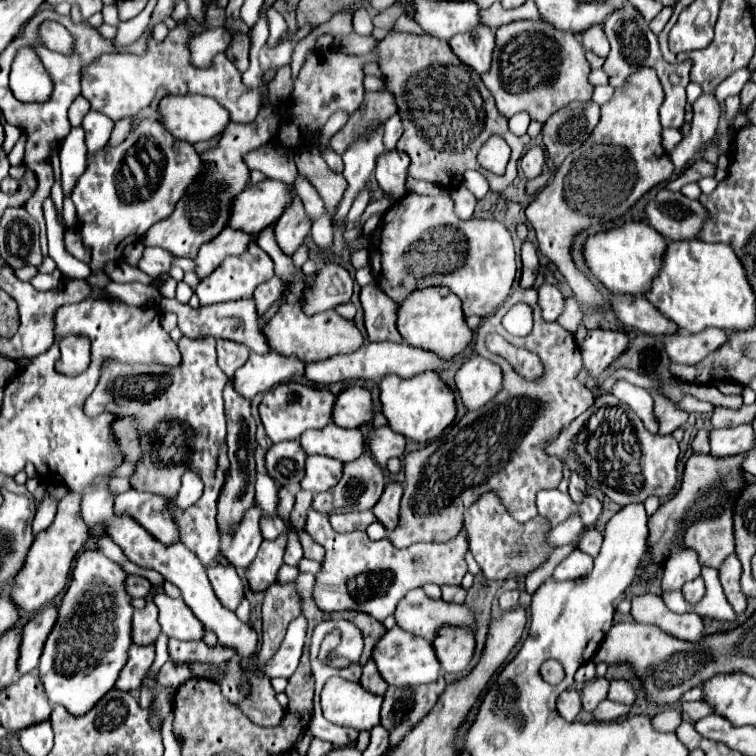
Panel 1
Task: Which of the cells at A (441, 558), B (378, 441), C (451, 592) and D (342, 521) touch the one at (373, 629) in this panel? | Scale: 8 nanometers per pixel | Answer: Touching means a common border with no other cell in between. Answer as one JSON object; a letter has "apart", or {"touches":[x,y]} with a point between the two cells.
{"A":{"touches":[363,612]},"B":"apart","C":"apart","D":"apart"}

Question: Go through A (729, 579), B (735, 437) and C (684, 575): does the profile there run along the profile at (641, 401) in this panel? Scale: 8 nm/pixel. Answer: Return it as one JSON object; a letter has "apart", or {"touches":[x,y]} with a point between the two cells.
{"A":"apart","B":"apart","C":"apart"}

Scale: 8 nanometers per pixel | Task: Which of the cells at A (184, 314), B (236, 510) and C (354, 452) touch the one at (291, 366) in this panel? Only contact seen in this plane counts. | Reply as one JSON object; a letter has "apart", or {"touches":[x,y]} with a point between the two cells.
{"A":{"touches":[260,353]},"B":{"touches":[236,390]},"C":"apart"}

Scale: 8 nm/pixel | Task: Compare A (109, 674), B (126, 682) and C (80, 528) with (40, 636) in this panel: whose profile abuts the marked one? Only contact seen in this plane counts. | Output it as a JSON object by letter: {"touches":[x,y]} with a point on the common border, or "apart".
{"A":{"touches":[47,638]},"B":"apart","C":{"touches":[40,609]}}

